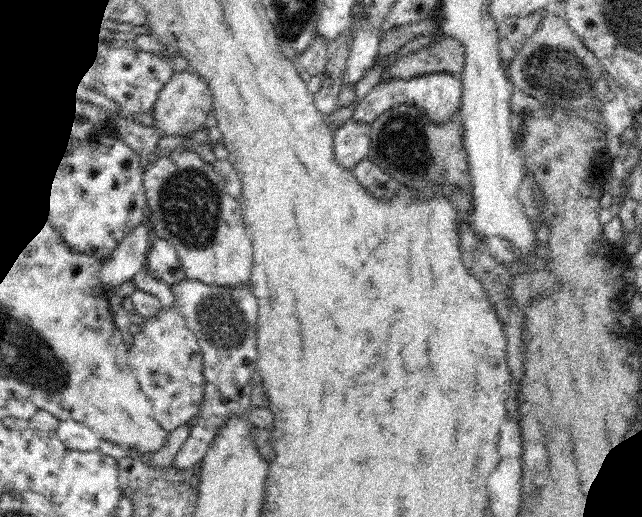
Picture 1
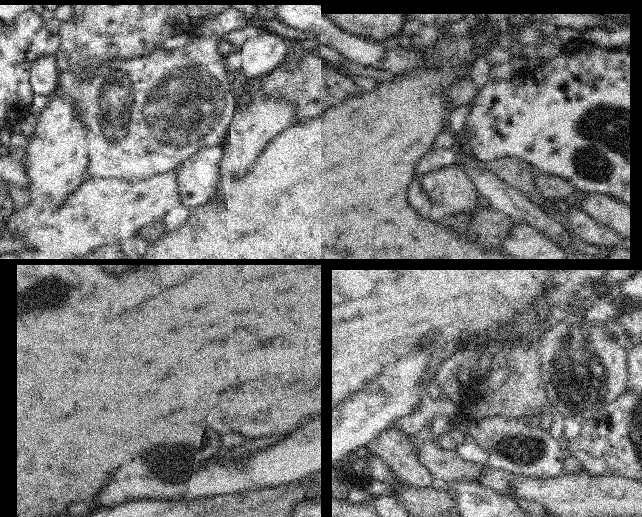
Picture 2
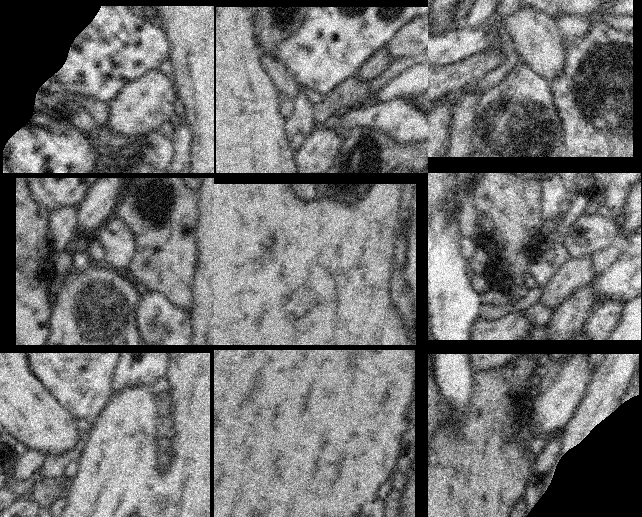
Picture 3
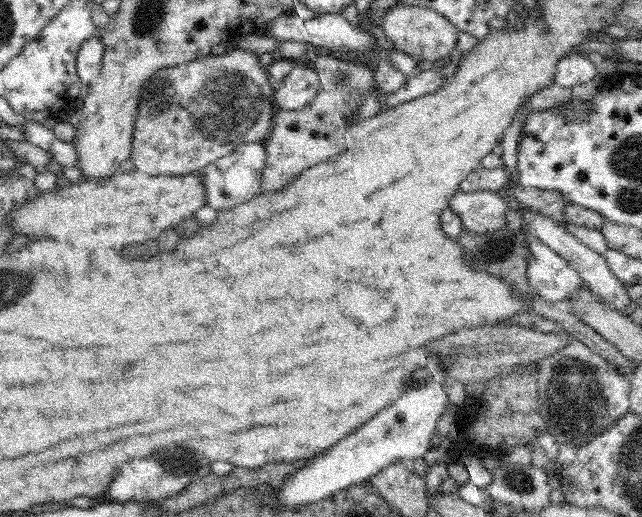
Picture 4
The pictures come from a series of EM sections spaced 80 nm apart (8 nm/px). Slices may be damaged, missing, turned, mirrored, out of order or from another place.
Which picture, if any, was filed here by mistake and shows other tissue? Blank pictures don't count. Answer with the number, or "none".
none

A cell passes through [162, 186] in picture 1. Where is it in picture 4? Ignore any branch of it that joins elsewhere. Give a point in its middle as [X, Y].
[300, 140]

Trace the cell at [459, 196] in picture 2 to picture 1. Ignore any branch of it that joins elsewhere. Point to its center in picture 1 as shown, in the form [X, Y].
[352, 139]

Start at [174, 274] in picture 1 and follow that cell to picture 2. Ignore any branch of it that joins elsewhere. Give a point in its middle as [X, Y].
[263, 53]

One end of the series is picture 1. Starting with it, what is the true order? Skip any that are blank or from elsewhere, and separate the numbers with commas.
1, 3, 4, 2

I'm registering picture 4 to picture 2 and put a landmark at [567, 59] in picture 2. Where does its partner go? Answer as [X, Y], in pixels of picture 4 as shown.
[612, 88]

